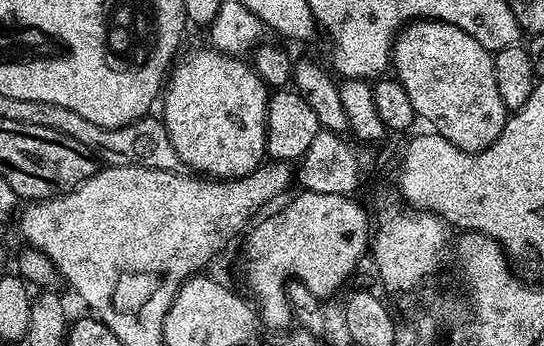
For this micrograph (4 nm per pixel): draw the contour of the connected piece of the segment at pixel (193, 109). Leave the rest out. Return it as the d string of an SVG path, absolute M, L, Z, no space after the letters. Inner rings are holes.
M215 49L207 50L196 51L184 60L181 58L171 68L162 91L164 128L166 133L170 133L177 160L183 166L184 163L188 166L185 168L220 181L240 179L265 162L268 136L266 113L270 91L253 68L247 62L244 64L241 58L225 55ZM231 75L233 101L242 110L256 115L256 140L252 147L243 147L240 143L228 140L228 123L224 120L224 110L228 107L228 78Z

